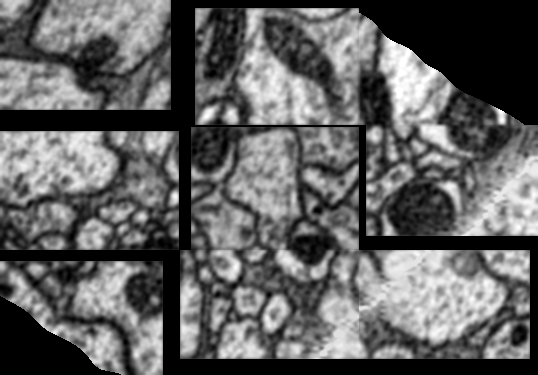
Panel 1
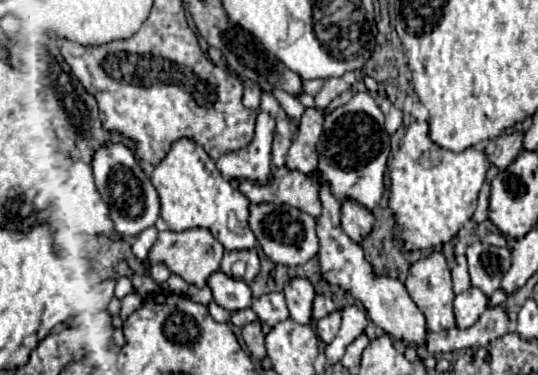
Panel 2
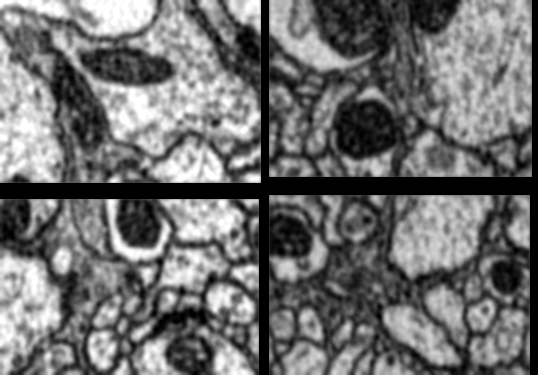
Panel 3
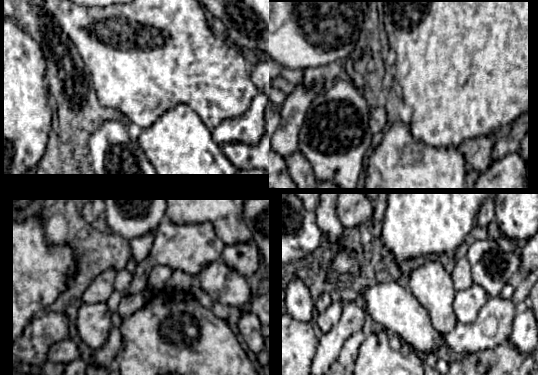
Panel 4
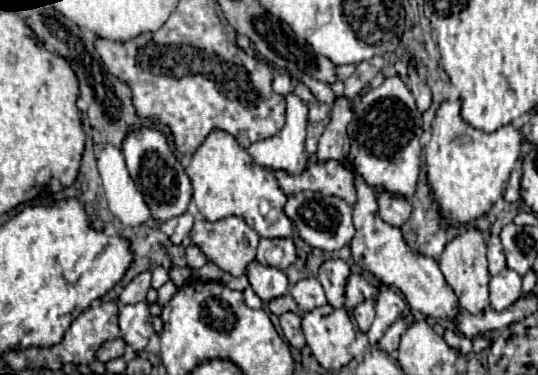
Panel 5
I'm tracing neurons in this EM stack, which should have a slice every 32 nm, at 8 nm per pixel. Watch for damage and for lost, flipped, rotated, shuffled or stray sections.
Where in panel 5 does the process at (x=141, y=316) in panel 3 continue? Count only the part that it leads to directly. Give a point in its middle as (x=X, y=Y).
(x=231, y=244)

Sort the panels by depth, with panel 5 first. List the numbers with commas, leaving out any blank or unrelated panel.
5, 2, 1, 4, 3

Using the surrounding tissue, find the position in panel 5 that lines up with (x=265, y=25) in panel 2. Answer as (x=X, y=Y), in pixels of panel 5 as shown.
(x=293, y=11)

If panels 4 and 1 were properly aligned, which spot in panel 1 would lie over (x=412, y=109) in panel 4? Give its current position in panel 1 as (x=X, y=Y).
(x=504, y=228)

